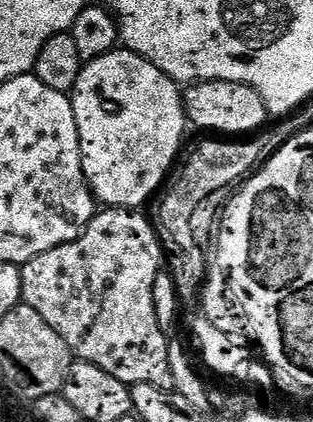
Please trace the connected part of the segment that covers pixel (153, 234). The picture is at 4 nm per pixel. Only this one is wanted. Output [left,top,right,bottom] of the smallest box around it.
[20,208,172,388]

